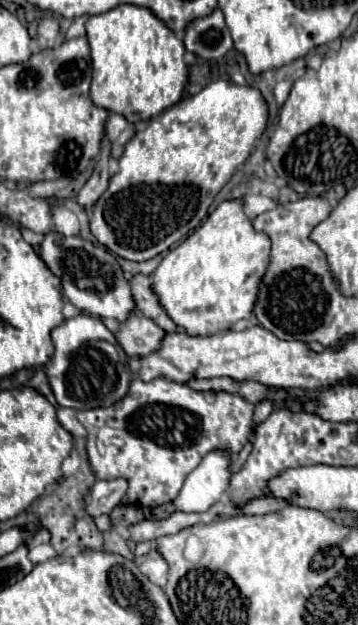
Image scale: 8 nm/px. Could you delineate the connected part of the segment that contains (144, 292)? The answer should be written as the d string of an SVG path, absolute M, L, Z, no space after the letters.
M136 274L130 280L130 284L132 284L132 294L134 294L134 300L136 300L136 308L146 318L152 318L158 326L164 326L164 330L168 330L168 332L186 332L182 326L174 324L172 318L166 314L166 310L160 306L160 300L152 290L150 276Z

